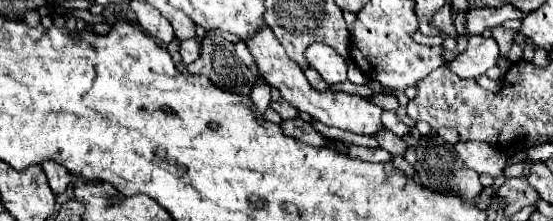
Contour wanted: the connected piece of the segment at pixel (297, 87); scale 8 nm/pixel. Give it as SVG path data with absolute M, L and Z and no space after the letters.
M263 25L259 27L259 31L255 35L249 35L245 39L245 45L249 49L249 53L255 59L257 71L259 75L265 79L267 85L279 89L281 97L291 103L295 109L309 113L311 117L315 117L317 121L331 125L331 127L339 127L345 131L353 131L353 133L361 133L361 135L375 135L383 125L381 125L381 107L371 105L369 101L365 101L359 95L349 95L349 93L333 93L333 91L315 91L309 81L305 79L301 67L285 53L285 47L275 39L273 31Z

